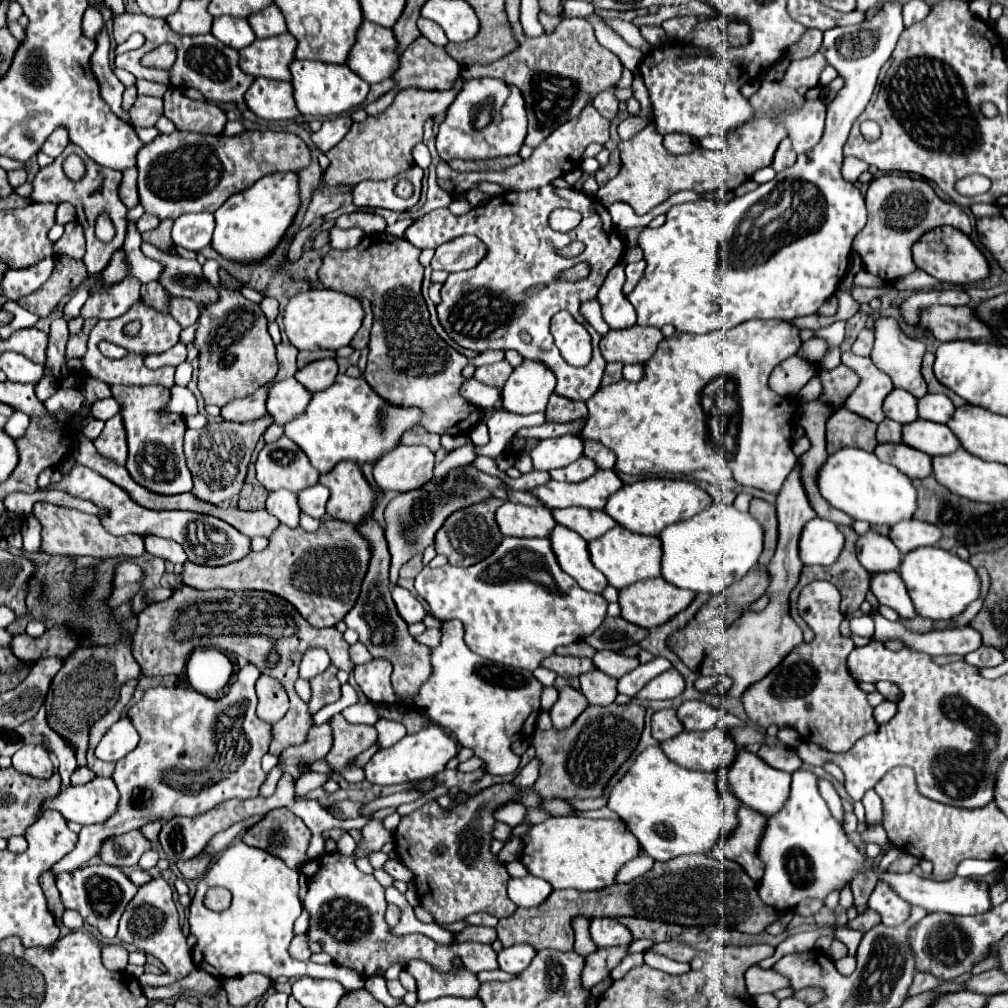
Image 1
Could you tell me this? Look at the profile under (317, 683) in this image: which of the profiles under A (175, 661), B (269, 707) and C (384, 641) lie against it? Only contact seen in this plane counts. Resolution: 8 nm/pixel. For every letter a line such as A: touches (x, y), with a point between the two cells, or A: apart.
A: touches (308, 710)
B: apart
C: apart

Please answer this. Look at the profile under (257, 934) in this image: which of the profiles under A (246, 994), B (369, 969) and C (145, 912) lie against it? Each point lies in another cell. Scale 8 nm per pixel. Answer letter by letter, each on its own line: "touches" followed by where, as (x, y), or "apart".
A: touches (251, 973)
B: touches (349, 968)
C: touches (191, 958)

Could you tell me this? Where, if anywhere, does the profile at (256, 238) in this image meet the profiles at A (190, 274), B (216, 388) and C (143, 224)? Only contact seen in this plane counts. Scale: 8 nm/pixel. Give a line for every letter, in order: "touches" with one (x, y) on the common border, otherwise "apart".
A: apart
B: apart
C: apart

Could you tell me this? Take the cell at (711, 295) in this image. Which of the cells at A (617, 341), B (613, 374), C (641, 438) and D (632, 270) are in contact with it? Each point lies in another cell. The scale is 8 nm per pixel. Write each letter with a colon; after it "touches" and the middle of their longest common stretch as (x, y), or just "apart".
A: touches (648, 325)
B: apart
C: touches (734, 326)
D: touches (639, 279)

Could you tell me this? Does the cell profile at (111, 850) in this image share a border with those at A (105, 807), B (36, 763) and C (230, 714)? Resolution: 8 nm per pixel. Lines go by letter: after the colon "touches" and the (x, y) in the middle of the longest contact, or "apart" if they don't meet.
A: apart
B: apart
C: touches (114, 836)

